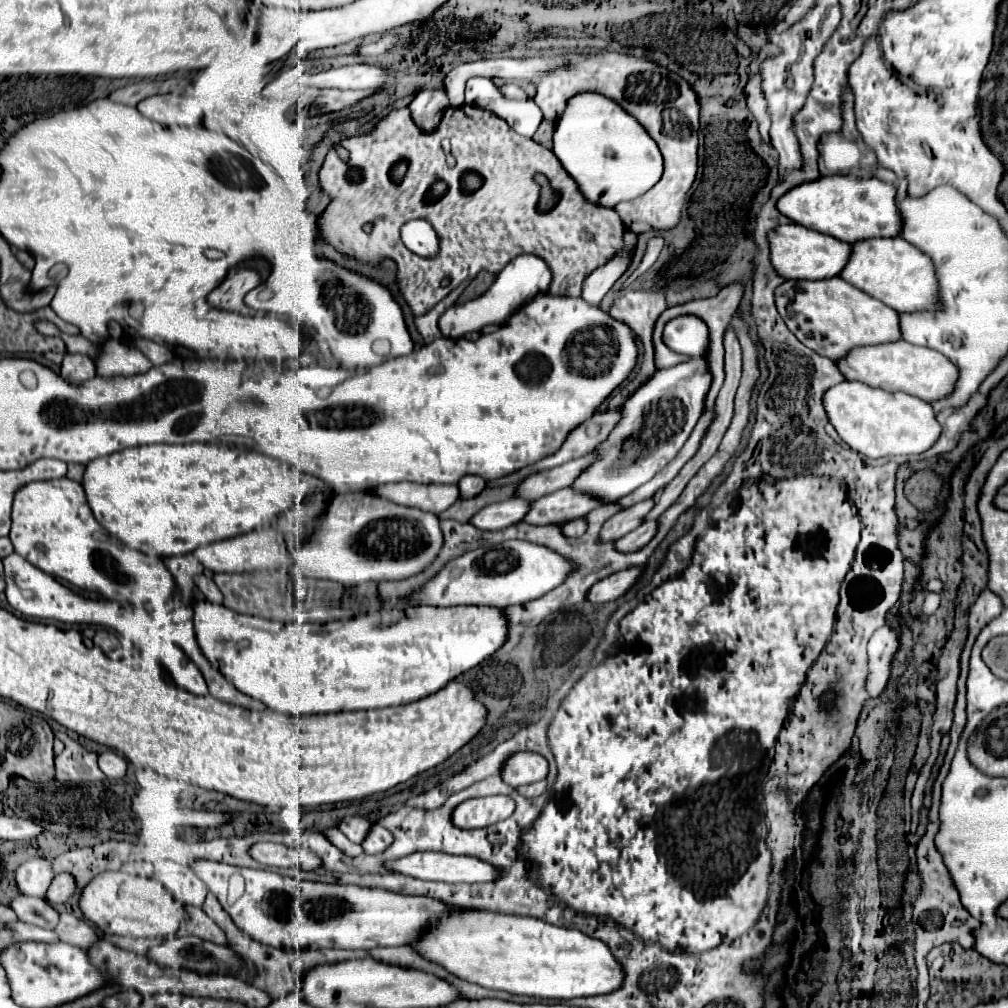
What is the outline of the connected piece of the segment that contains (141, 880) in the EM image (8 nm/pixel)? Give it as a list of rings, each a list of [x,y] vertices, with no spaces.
[[[104,871],[96,875],[78,897],[78,907],[104,935],[130,937],[166,937],[178,931],[184,921],[184,907],[154,879],[128,875],[122,871]]]

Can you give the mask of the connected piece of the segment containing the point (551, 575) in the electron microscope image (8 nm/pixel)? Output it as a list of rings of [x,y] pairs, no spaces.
[[[504,541],[492,547],[478,547],[452,561],[448,561],[430,581],[406,597],[408,605],[432,605],[432,607],[454,607],[454,605],[486,605],[506,609],[510,605],[526,603],[542,597],[546,591],[558,587],[574,565],[562,559],[548,547],[530,541]]]

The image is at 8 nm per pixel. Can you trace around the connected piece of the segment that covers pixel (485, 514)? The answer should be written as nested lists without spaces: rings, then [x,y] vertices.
[[[518,497],[500,501],[500,503],[490,503],[482,511],[470,517],[470,525],[482,531],[498,531],[522,521],[528,509],[530,509],[530,501],[524,501]]]

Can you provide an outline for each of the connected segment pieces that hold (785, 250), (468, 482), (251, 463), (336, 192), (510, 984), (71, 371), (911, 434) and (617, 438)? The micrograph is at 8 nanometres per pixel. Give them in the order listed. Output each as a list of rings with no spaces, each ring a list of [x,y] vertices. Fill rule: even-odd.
[[[780,225],[774,231],[770,231],[768,237],[768,249],[770,249],[770,261],[774,265],[774,269],[778,271],[778,275],[782,275],[784,279],[828,279],[828,277],[836,277],[848,257],[850,257],[850,245],[844,241],[838,241],[830,235],[822,235],[818,231],[810,231],[802,225]]]
[[[466,475],[466,479],[458,481],[458,487],[460,487],[462,499],[470,499],[470,497],[476,497],[486,487],[486,481],[478,479],[476,475]]]
[[[218,443],[142,445],[116,451],[114,455],[104,455],[86,465],[82,487],[94,519],[98,519],[112,537],[120,539],[130,549],[138,549],[146,555],[156,553],[160,557],[192,553],[202,545],[254,531],[292,509],[302,497],[314,491],[326,493],[330,489],[324,481],[296,473],[290,465],[282,465],[266,455]]]
[[[408,107],[394,109],[386,117],[382,117],[372,127],[372,131],[360,137],[344,137],[336,145],[350,151],[350,163],[338,159],[336,147],[332,147],[318,171],[320,187],[330,195],[328,207],[324,209],[324,213],[318,215],[320,233],[324,241],[330,243],[338,253],[342,253],[344,257],[354,257],[366,265],[376,267],[386,257],[394,259],[398,267],[398,289],[402,291],[402,297],[406,299],[414,315],[426,315],[460,283],[474,279],[480,269],[486,269],[488,273],[496,275],[518,255],[536,255],[546,261],[552,271],[548,295],[580,297],[584,279],[594,269],[608,263],[624,247],[624,225],[614,209],[586,201],[576,181],[564,171],[562,163],[558,163],[556,155],[550,149],[518,135],[504,119],[478,107],[448,107],[432,133],[422,131],[412,121]],[[398,161],[406,161],[408,171],[400,183],[394,183],[390,177],[390,169]],[[350,167],[358,173],[358,181],[348,181]],[[468,173],[476,173],[482,177],[482,185],[474,191],[464,185],[464,177]],[[536,173],[546,175],[550,189],[558,195],[558,203],[552,203],[552,207],[548,207],[546,211],[540,205],[540,185],[534,181]],[[436,181],[444,181],[448,185],[448,191],[440,199],[432,199],[430,193]],[[418,217],[428,221],[438,235],[440,249],[434,257],[420,257],[408,251],[400,239],[400,227],[406,221]],[[366,223],[374,225],[370,233],[364,233]],[[586,233],[590,235],[590,239],[584,239]]]
[[[488,909],[452,911],[430,923],[410,947],[468,983],[528,997],[590,997],[610,993],[624,981],[620,963],[602,941],[526,915]]]
[[[64,355],[64,361],[62,361],[62,369],[60,369],[60,375],[64,379],[68,379],[70,383],[84,383],[88,379],[92,379],[96,373],[96,367],[94,367],[94,361],[88,359],[88,355]]]
[[[842,381],[830,387],[822,401],[828,421],[834,425],[840,439],[870,459],[880,459],[886,455],[924,453],[934,445],[934,441],[940,437],[942,431],[930,403],[914,399],[914,395],[902,395],[902,391],[890,393],[866,387],[866,383]],[[862,445],[874,445],[874,447],[862,447]]]
[[[694,315],[676,317],[666,323],[662,341],[676,353],[692,357],[670,369],[656,371],[636,395],[630,395],[622,405],[622,419],[610,431],[610,435],[598,443],[596,459],[570,487],[584,491],[584,495],[598,495],[602,503],[618,503],[622,497],[632,493],[636,487],[648,483],[660,469],[664,469],[682,449],[690,437],[696,421],[704,411],[704,399],[710,389],[712,377],[704,361],[708,349],[708,327]]]

